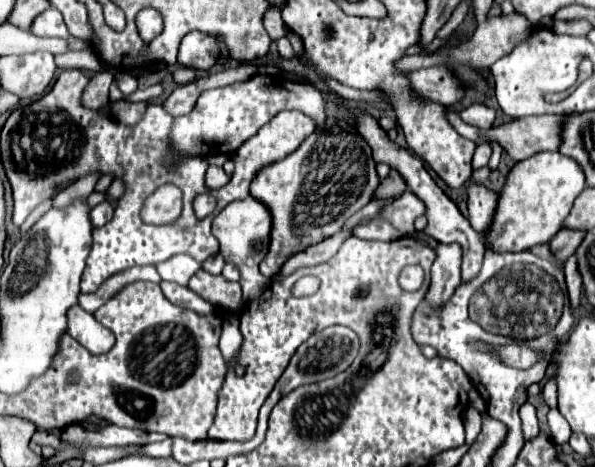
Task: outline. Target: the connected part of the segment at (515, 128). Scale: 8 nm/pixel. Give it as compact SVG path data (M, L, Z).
M577 114L529 116L481 132L481 140L495 140L517 162L547 150L559 150L565 122Z

